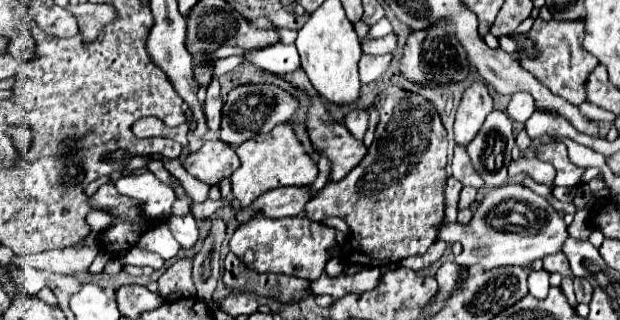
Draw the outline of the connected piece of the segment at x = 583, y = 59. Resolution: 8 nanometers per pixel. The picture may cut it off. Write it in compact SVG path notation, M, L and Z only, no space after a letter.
M536 18L532 28L526 32L526 38L534 42L538 56L536 58L528 58L526 52L520 52L520 64L524 70L528 70L530 74L534 74L544 86L548 86L556 96L566 98L568 102L572 102L574 106L580 106L584 102L584 82L588 78L588 74L598 66L598 60L588 54L582 48L582 38L584 38L584 22L558 22L558 20L550 20L544 22L542 18Z

